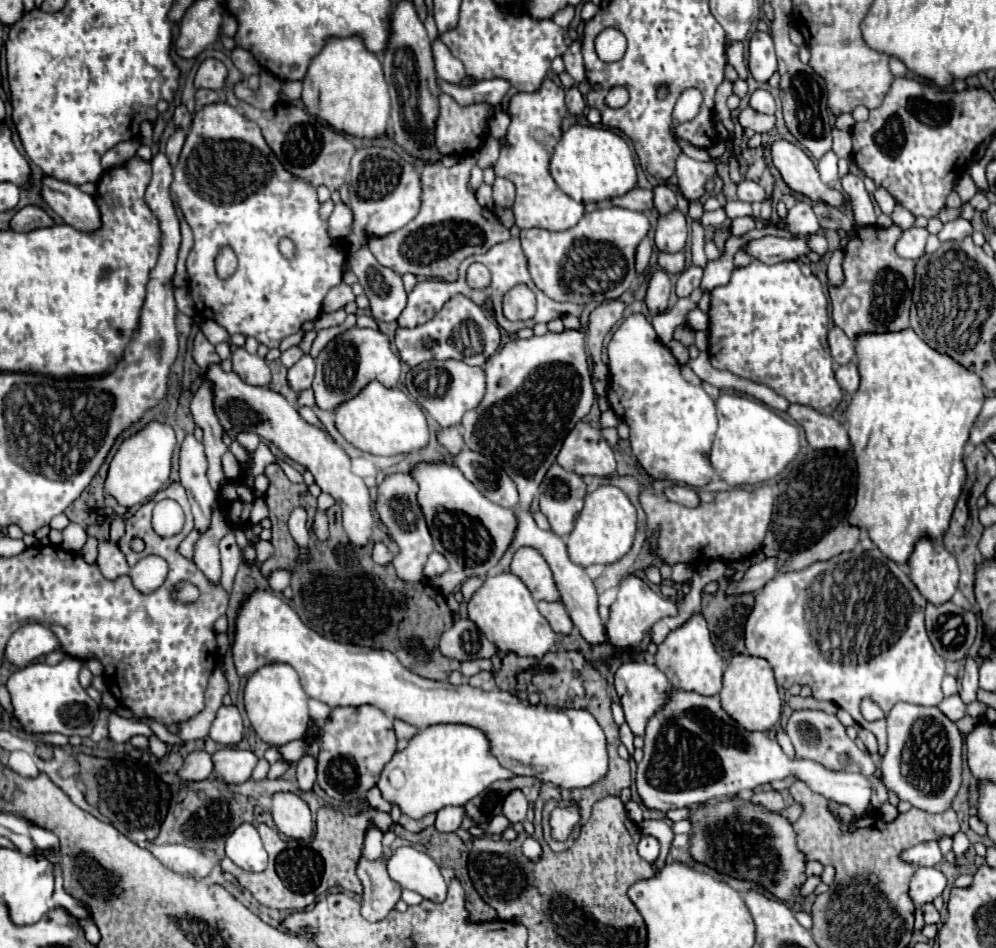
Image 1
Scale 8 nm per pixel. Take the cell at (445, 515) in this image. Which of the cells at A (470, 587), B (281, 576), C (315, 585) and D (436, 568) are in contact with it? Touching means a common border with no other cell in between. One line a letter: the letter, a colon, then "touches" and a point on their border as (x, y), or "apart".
A: touches (472, 577)
B: apart
C: touches (436, 589)
D: touches (446, 560)

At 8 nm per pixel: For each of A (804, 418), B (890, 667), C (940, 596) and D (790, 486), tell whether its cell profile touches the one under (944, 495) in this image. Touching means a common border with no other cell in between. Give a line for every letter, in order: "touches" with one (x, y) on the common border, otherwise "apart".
A: touches (848, 436)
B: touches (887, 557)
C: touches (917, 542)
D: touches (854, 495)

